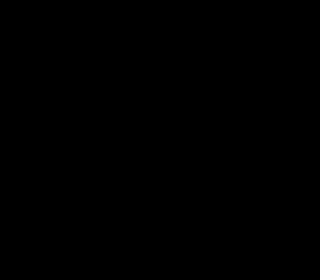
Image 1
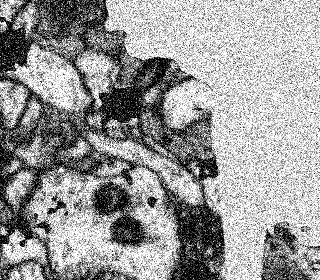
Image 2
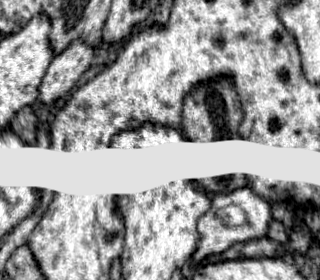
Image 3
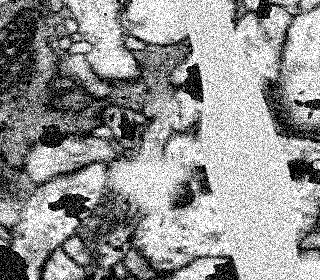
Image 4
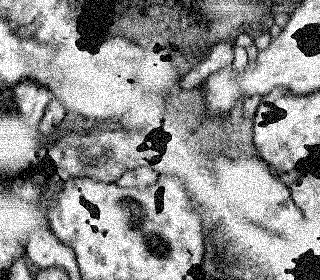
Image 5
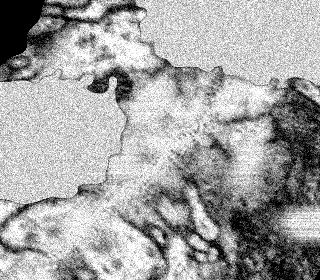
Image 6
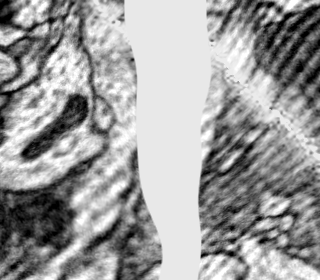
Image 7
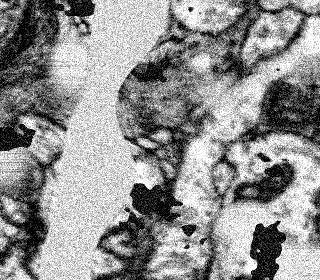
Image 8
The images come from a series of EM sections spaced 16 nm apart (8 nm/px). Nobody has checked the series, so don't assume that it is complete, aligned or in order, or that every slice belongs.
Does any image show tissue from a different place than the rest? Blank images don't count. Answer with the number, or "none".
3

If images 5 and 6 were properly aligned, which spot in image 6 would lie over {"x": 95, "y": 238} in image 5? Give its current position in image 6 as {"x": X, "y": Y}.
{"x": 100, "y": 46}

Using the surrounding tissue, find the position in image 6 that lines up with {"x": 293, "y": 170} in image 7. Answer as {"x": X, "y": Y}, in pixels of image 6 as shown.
{"x": 222, "y": 202}

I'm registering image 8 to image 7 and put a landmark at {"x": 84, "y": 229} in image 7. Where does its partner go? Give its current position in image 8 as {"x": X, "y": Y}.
{"x": 255, "y": 88}

